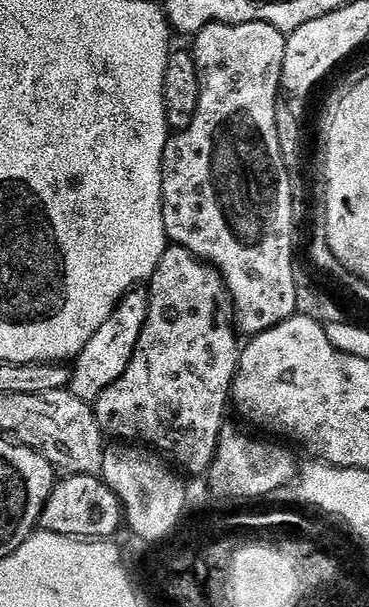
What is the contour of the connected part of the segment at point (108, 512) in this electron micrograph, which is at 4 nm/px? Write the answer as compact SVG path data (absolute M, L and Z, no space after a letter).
M64 476L51 492L39 523L46 532L57 535L80 539L111 539L116 536L114 533L119 528L124 528L125 506L102 476Z

